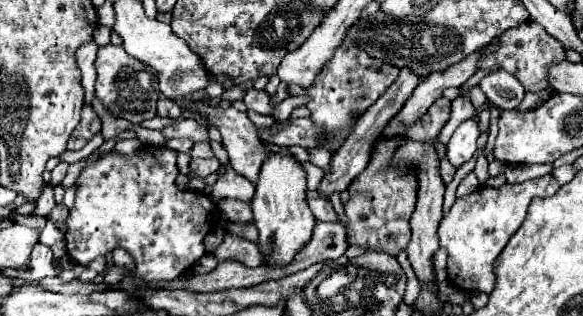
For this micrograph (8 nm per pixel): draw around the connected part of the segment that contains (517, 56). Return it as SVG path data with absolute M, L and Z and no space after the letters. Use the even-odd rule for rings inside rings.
M534 21L504 31L502 37L500 37L500 41L502 41L502 45L500 45L498 51L488 53L488 55L482 57L480 69L488 69L488 67L498 65L500 69L512 73L524 85L526 91L542 91L542 89L546 89L548 87L546 65L552 63L552 61L566 59L562 43L558 39L554 39L552 35L548 35L546 29L540 23L534 23Z

